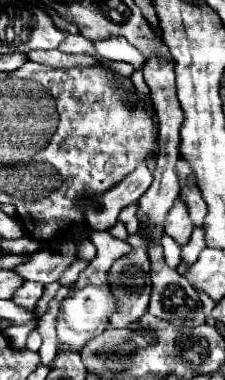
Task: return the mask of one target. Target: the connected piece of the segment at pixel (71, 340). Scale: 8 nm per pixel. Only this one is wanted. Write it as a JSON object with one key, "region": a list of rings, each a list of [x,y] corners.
{"region":[[[95,231],[89,236],[89,239],[95,244],[97,255],[89,262],[87,270],[83,270],[79,274],[79,280],[73,284],[69,296],[63,300],[61,312],[59,312],[59,320],[61,322],[57,322],[59,342],[65,344],[65,346],[69,346],[75,352],[79,352],[89,340],[101,336],[111,326],[109,318],[117,310],[117,302],[115,302],[113,292],[111,292],[111,286],[107,282],[107,274],[109,274],[109,268],[113,266],[113,262],[117,258],[129,254],[129,250],[133,248],[125,240],[119,240],[119,238],[111,236],[108,231]]]}

